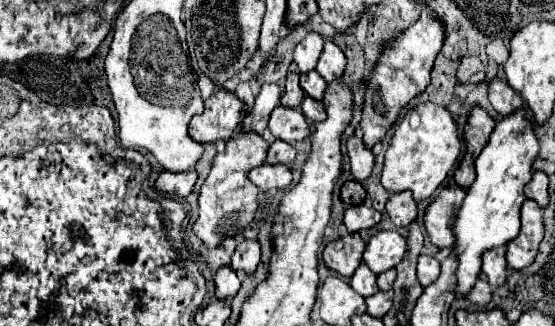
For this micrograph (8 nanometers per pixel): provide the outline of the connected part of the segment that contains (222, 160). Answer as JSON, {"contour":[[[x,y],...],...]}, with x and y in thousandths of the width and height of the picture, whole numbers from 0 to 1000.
{"contour":[[[429,402],[425,414],[418,414],[407,433],[404,469],[386,482],[382,525],[360,580],[360,610],[357,610],[360,660],[350,684],[350,715],[368,739],[368,752],[375,764],[393,758],[396,739],[407,727],[432,721],[436,696],[447,696],[447,684],[458,678],[458,653],[465,635],[465,610],[461,610],[465,580],[447,549],[447,531],[450,531],[450,518],[458,518],[479,494],[483,451],[486,451],[486,439],[476,433],[465,408]]]}

